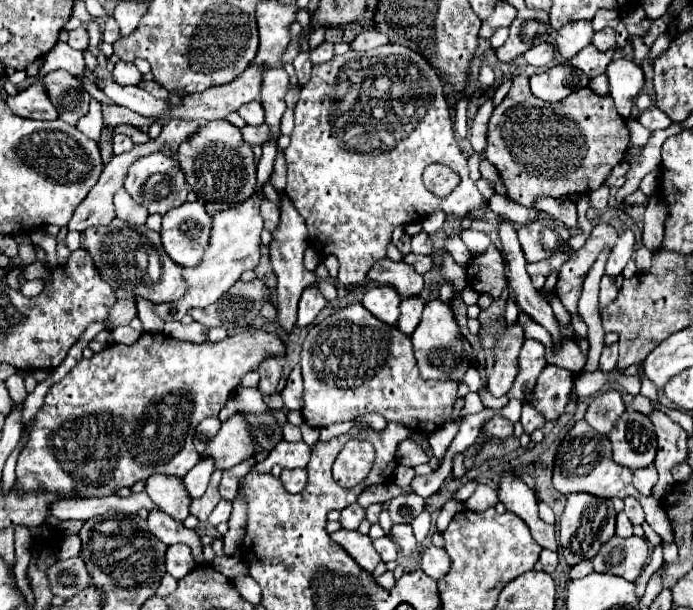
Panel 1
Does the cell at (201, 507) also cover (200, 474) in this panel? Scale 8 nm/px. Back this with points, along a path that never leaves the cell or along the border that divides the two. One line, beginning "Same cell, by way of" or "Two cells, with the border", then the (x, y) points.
Two cells, with the border (193, 499), (199, 498), (200, 496), (203, 496), (206, 493), (212, 474), (217, 472)

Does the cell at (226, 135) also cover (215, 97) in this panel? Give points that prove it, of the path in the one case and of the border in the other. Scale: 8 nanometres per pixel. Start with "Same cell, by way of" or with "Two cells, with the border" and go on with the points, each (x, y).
Two cells, with the border (202, 124), (218, 121), (221, 119), (226, 119)

